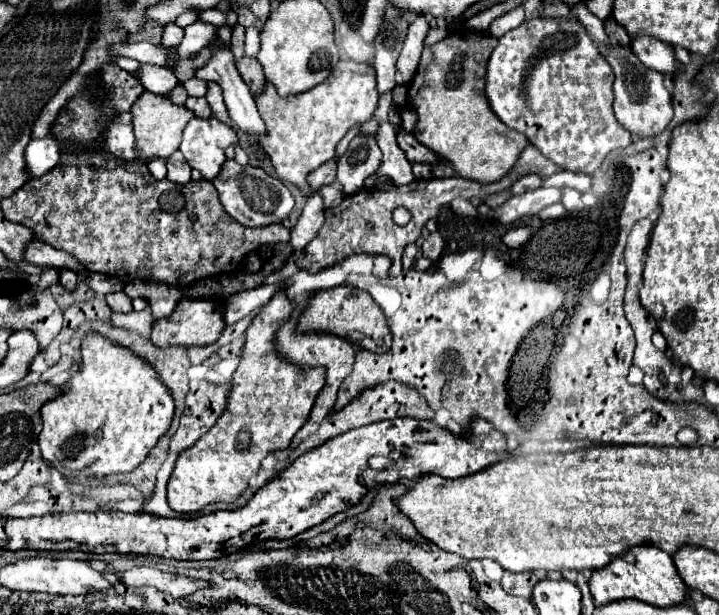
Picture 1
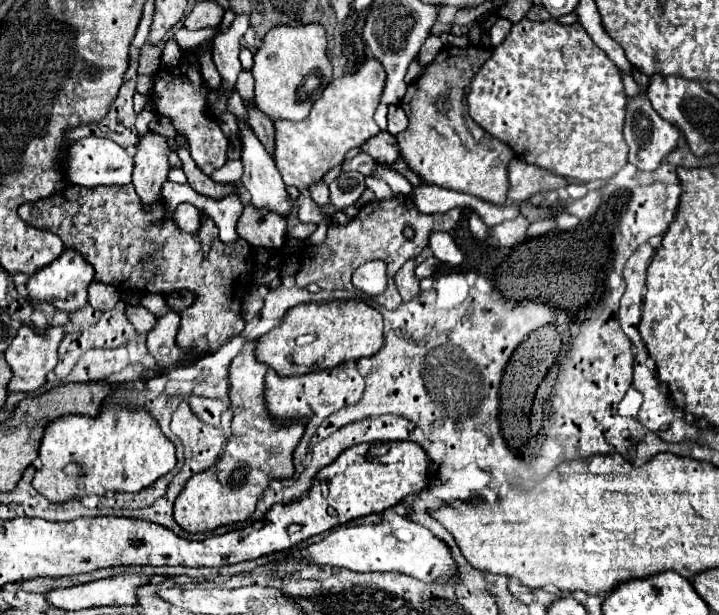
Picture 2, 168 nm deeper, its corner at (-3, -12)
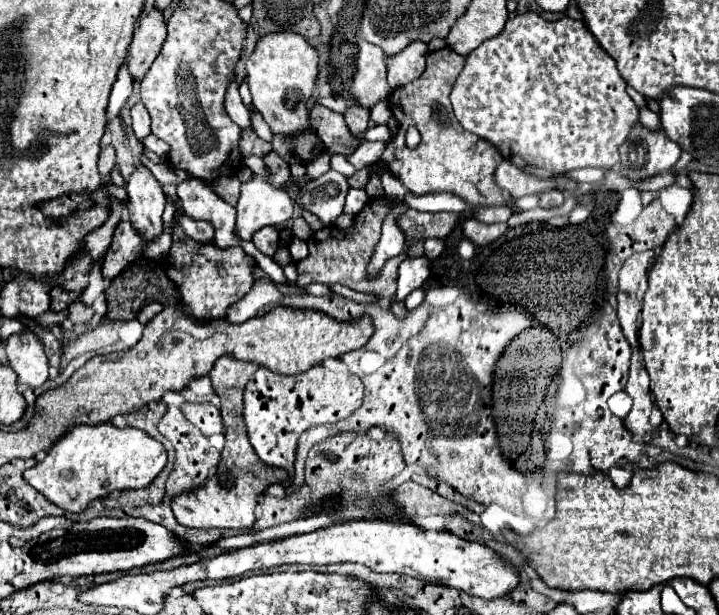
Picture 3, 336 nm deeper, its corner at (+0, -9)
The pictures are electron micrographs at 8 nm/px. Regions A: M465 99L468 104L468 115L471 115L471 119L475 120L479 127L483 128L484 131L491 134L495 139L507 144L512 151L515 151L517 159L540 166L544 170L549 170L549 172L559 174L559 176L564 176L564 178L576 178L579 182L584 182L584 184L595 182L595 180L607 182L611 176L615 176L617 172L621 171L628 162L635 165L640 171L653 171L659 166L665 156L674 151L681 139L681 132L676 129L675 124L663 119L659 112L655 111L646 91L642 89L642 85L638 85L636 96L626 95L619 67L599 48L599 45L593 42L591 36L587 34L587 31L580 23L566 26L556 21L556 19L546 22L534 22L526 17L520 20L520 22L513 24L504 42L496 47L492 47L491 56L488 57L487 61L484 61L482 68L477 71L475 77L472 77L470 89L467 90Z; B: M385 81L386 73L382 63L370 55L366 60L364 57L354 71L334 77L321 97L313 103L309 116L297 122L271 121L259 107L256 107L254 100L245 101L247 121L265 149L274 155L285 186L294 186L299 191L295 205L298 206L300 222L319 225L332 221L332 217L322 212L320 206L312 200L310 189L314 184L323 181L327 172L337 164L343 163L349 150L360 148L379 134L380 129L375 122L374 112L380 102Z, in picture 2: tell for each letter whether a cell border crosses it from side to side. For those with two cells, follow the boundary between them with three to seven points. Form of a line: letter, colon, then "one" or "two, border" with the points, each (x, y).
A: two, border (628, 96), (624, 106), (622, 130), (624, 142), (627, 146), (628, 161)
B: two, border (273, 121), (273, 138), (274, 154)

